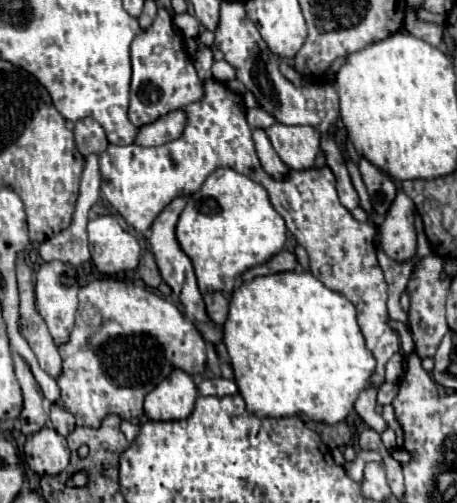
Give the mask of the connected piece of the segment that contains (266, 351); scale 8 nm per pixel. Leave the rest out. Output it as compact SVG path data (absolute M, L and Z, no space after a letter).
M290 271L290 273L264 275L264 277L256 277L252 281L240 283L240 287L236 287L232 297L230 297L230 315L228 315L228 321L224 323L224 345L228 349L234 379L236 379L236 385L238 385L242 399L246 403L246 409L258 417L292 417L294 415L294 417L308 417L312 421L322 421L328 425L340 423L354 409L354 401L356 401L358 393L368 385L368 379L370 379L374 365L376 365L372 353L364 345L364 337L362 337L358 321L356 321L354 305L344 295L326 289L310 271Z

